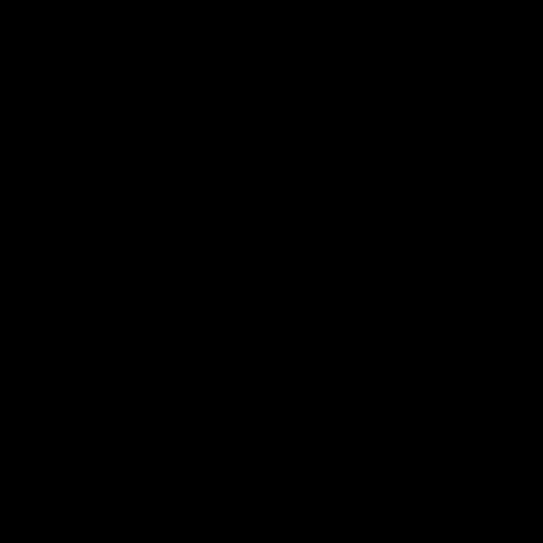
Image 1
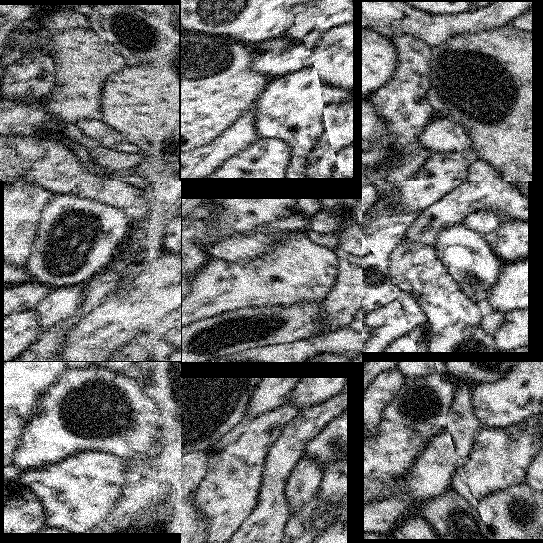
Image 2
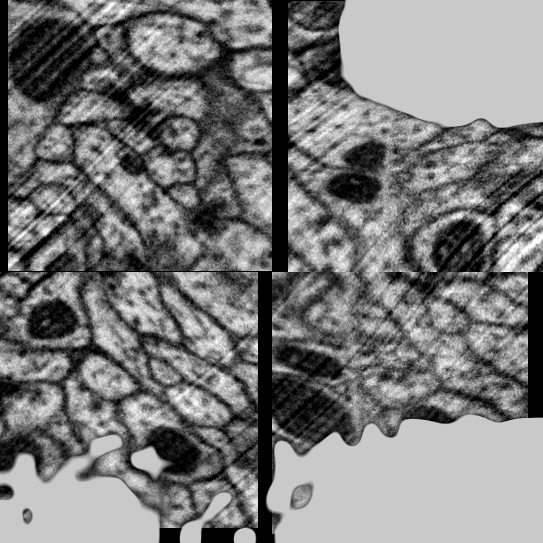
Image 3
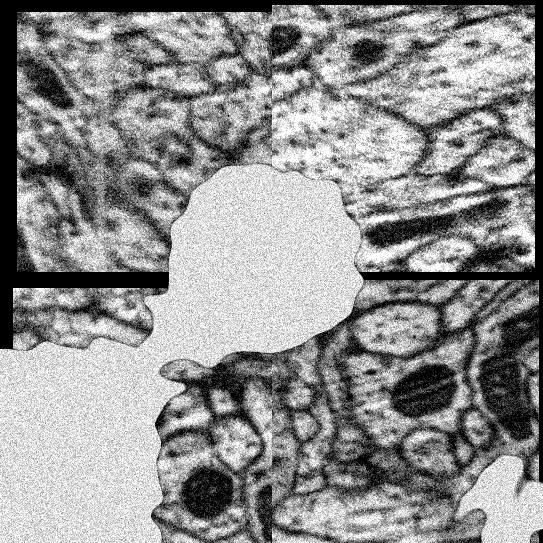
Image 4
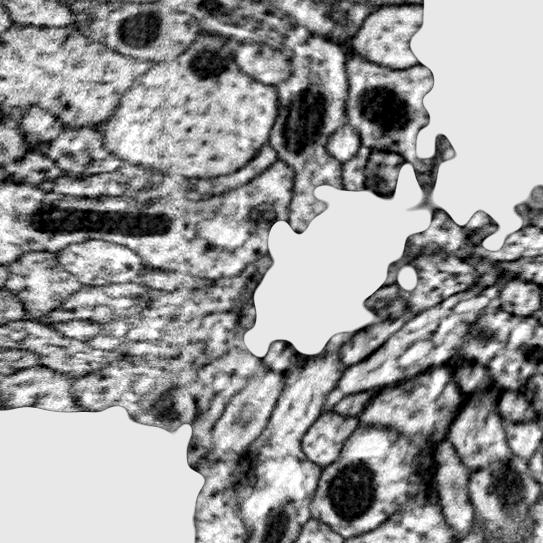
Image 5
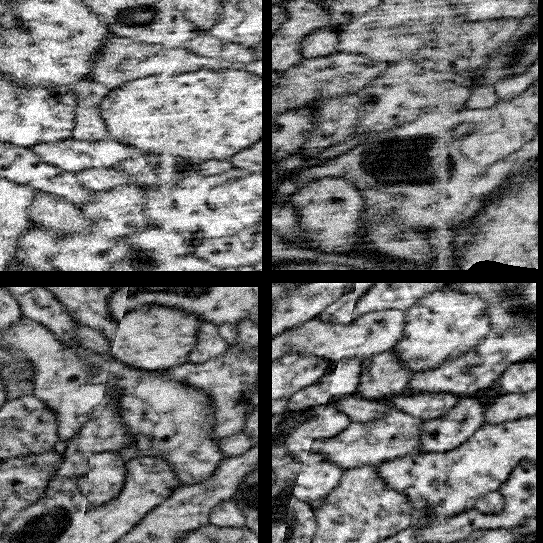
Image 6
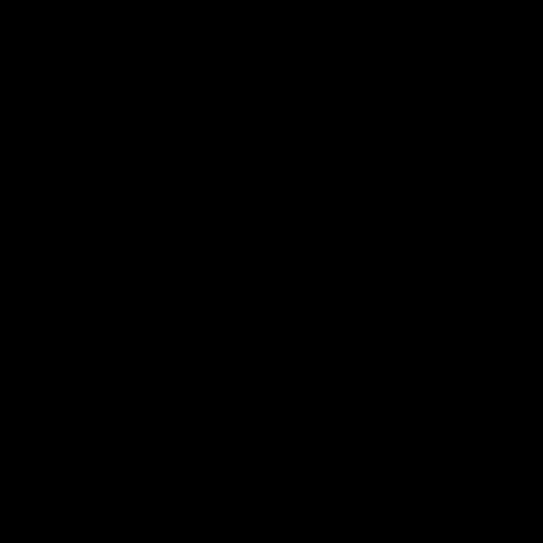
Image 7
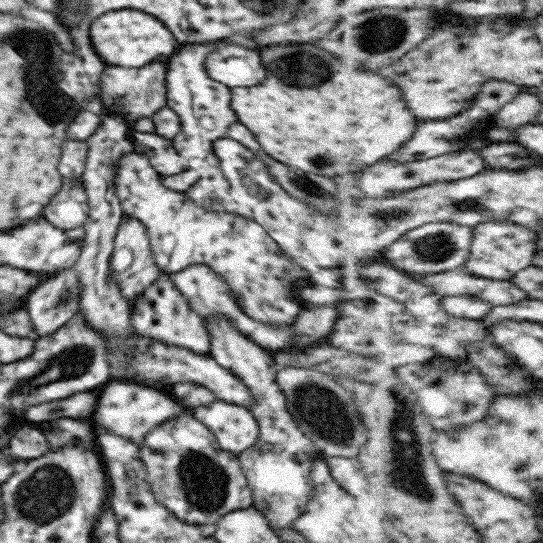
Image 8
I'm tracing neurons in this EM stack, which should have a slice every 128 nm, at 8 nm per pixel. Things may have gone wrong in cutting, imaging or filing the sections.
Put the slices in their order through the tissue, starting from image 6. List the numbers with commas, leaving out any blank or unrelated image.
6, 4, 5, 8, 3, 2

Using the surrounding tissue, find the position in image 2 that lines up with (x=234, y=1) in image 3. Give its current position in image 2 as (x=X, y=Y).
(x=304, y=16)

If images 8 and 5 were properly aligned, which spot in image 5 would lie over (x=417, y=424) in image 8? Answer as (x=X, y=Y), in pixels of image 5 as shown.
(x=152, y=409)

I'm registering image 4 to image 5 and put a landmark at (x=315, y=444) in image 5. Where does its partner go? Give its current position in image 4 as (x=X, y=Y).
(x=248, y=441)

